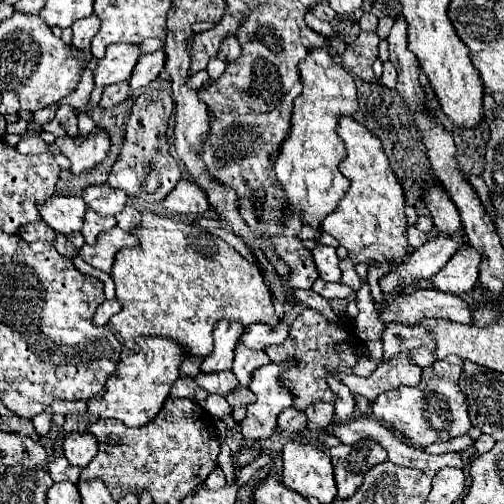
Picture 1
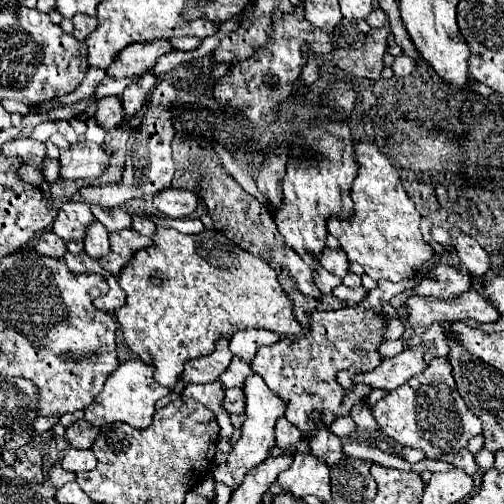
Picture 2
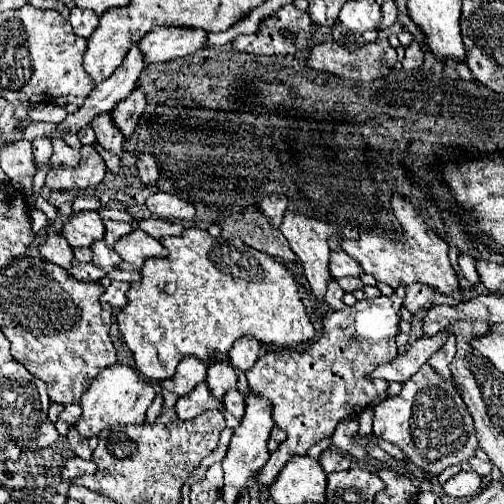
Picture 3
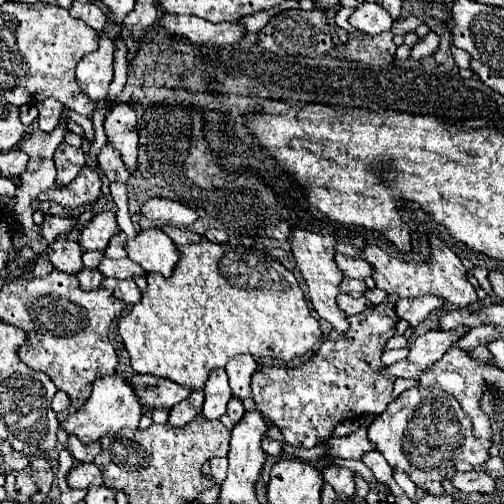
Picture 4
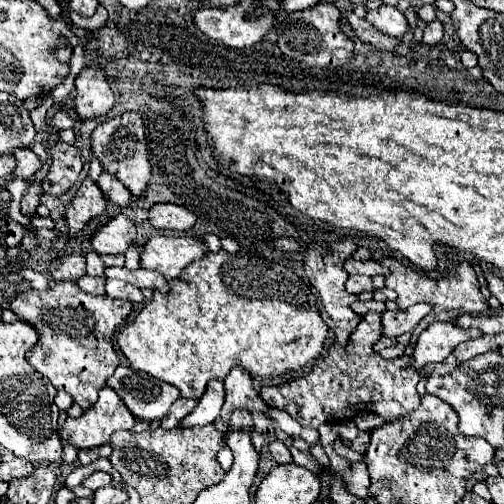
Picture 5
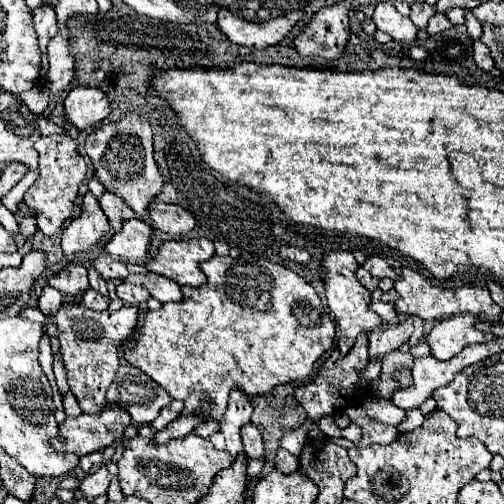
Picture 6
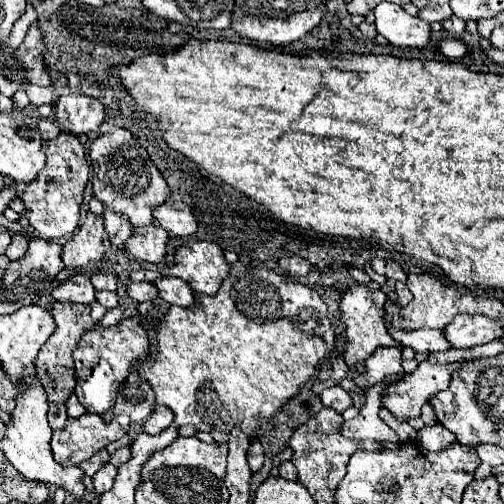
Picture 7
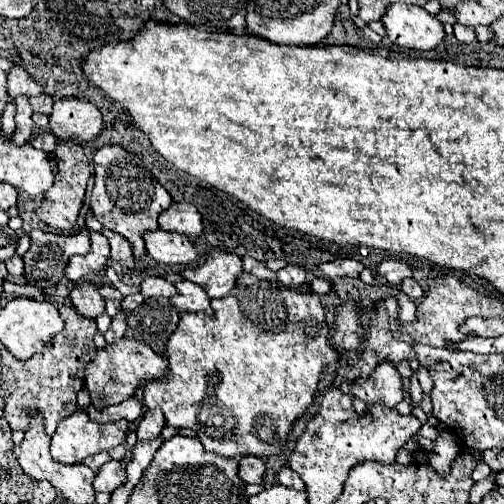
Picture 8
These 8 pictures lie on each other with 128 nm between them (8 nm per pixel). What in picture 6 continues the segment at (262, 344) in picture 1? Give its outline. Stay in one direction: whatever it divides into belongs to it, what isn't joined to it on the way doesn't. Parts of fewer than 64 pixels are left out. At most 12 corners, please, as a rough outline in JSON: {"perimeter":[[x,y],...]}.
{"perimeter":[[234,388],[222,434],[234,458],[244,454],[240,428],[250,422],[252,402]]}

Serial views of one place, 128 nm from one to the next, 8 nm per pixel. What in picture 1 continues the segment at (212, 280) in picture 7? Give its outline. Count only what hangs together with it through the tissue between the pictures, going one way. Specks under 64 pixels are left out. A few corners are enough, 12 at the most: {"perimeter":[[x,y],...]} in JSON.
{"perimeter":[[120,228],[100,232],[94,246],[84,244],[80,256],[110,274],[116,252],[134,246],[136,236]]}

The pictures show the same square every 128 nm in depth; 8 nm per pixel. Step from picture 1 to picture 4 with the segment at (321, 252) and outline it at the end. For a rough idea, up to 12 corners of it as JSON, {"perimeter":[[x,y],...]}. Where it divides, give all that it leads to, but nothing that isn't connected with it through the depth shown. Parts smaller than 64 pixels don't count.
{"perimeter":[[334,256],[346,278],[368,278],[372,266],[362,258]]}

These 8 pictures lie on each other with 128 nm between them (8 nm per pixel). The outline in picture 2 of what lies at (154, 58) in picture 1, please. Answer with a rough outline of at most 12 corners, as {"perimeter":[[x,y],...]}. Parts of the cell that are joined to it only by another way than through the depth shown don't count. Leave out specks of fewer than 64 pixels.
{"perimeter":[[154,70],[140,74],[122,96],[126,114],[136,114],[156,86]]}

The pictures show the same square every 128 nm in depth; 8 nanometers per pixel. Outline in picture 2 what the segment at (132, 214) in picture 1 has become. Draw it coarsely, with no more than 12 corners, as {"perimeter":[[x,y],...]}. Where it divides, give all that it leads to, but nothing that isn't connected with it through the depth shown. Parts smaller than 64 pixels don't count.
{"perimeter":[[132,216],[132,230],[152,236],[156,226],[146,216]]}

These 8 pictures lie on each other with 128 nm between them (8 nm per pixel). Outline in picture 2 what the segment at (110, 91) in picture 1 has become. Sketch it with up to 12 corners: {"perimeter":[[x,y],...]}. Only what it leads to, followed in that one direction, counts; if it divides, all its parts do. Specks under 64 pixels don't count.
{"perimeter":[[118,96],[96,102],[96,120],[106,132],[120,126],[124,108]]}

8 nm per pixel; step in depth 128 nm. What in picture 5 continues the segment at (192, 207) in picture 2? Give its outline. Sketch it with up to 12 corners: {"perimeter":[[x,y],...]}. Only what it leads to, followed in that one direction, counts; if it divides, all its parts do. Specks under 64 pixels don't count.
{"perimeter":[[154,204],[148,220],[158,230],[190,230],[196,214],[178,204]]}

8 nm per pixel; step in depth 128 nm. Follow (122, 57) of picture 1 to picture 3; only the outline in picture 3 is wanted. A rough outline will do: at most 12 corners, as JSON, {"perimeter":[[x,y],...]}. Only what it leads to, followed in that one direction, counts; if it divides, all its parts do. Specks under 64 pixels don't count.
{"perimeter":[[154,28],[138,42],[146,64],[202,50],[206,32]]}

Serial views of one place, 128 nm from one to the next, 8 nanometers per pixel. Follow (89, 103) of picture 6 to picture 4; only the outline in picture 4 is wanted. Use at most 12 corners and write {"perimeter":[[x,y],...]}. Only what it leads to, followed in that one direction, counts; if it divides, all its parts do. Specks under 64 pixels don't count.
{"perimeter":[[98,34],[98,50],[78,62],[78,86],[102,104],[114,76],[116,40]]}

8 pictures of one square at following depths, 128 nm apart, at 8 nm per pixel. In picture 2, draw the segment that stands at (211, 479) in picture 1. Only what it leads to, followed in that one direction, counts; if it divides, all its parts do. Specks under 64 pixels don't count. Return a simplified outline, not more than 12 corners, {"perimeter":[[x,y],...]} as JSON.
{"perimeter":[[262,376],[244,384],[246,420],[214,482],[238,488],[270,456],[286,404]]}

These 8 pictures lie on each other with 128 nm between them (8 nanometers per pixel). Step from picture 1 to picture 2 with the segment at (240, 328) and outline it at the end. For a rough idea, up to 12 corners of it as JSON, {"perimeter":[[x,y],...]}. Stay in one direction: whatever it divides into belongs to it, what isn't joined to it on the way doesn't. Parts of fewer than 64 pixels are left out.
{"perimeter":[[228,338],[210,356],[186,362],[184,384],[214,382],[228,368]]}

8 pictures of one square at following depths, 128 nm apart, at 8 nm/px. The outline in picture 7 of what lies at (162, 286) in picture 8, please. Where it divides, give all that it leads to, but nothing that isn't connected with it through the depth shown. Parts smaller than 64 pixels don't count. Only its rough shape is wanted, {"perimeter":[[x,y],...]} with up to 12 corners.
{"perimeter":[[130,282],[126,292],[136,302],[154,300],[156,286]]}

